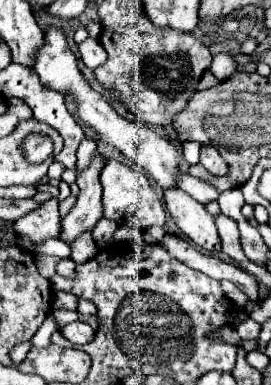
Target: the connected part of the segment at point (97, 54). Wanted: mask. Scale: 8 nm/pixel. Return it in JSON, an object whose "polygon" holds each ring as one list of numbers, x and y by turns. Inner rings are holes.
{"polygon":[[88,37,84,43,80,43,80,57,82,57,82,61,84,61,84,65,88,69,96,69,96,67,100,67,100,65,106,63,108,53,98,43,98,39]]}

